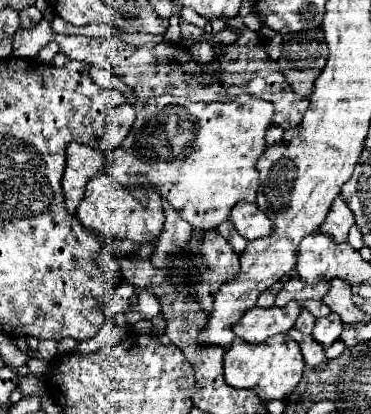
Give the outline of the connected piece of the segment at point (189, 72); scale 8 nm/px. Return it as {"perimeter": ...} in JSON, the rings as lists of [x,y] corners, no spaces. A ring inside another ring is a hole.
{"perimeter":[[[229,19],[227,27],[241,29],[241,37],[229,47],[227,53],[215,55],[203,67],[195,63],[189,51],[173,43],[133,47],[119,39],[95,39],[83,35],[55,35],[55,41],[59,43],[63,55],[115,73],[141,99],[151,99],[163,93],[175,97],[187,97],[187,99],[219,99],[223,95],[237,97],[241,93],[251,93],[275,103],[275,117],[273,117],[275,125],[289,129],[301,123],[303,113],[309,107],[309,99],[299,97],[291,91],[289,83],[279,71],[279,65],[273,59],[269,59],[269,55],[265,53],[263,39],[255,31],[247,29],[241,19]]]}

